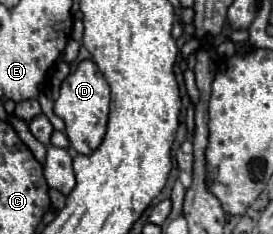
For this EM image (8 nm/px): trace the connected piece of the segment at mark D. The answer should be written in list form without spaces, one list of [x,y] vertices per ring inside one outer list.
[[[91,59],[81,61],[77,69],[63,79],[61,93],[55,101],[55,115],[65,121],[65,133],[77,153],[89,155],[103,141],[109,115],[109,85]]]

